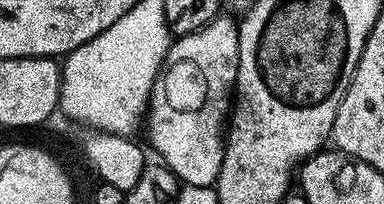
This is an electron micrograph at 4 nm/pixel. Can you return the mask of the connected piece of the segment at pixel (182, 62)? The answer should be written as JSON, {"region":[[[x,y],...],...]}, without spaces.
{"region":[[[217,17],[208,26],[189,35],[181,35],[164,55],[162,70],[153,83],[149,97],[146,129],[148,139],[157,151],[159,162],[169,167],[181,184],[211,188],[222,169],[226,120],[230,115],[230,100],[234,95],[238,61],[240,60],[240,28],[237,20]]]}

